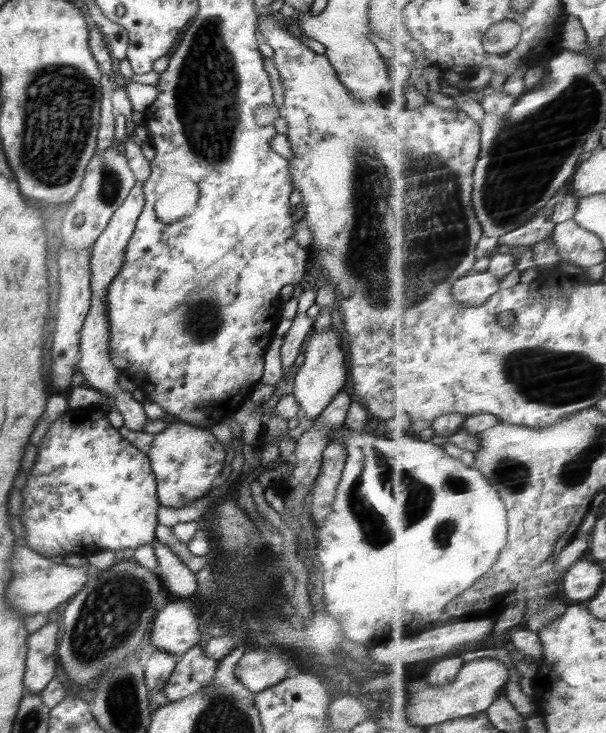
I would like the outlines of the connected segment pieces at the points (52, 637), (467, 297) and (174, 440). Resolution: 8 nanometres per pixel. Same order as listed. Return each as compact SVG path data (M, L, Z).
M46 623L34 634L27 636L26 661L23 675L27 692L38 694L52 678L55 678L57 668L57 633L58 623Z
M474 270L458 280L453 292L458 301L480 306L502 291L500 282L497 273Z
M171 419L163 432L155 436L147 455L157 480L158 502L172 508L184 506L186 501L208 494L226 462L225 449L210 429L194 427L175 419Z

